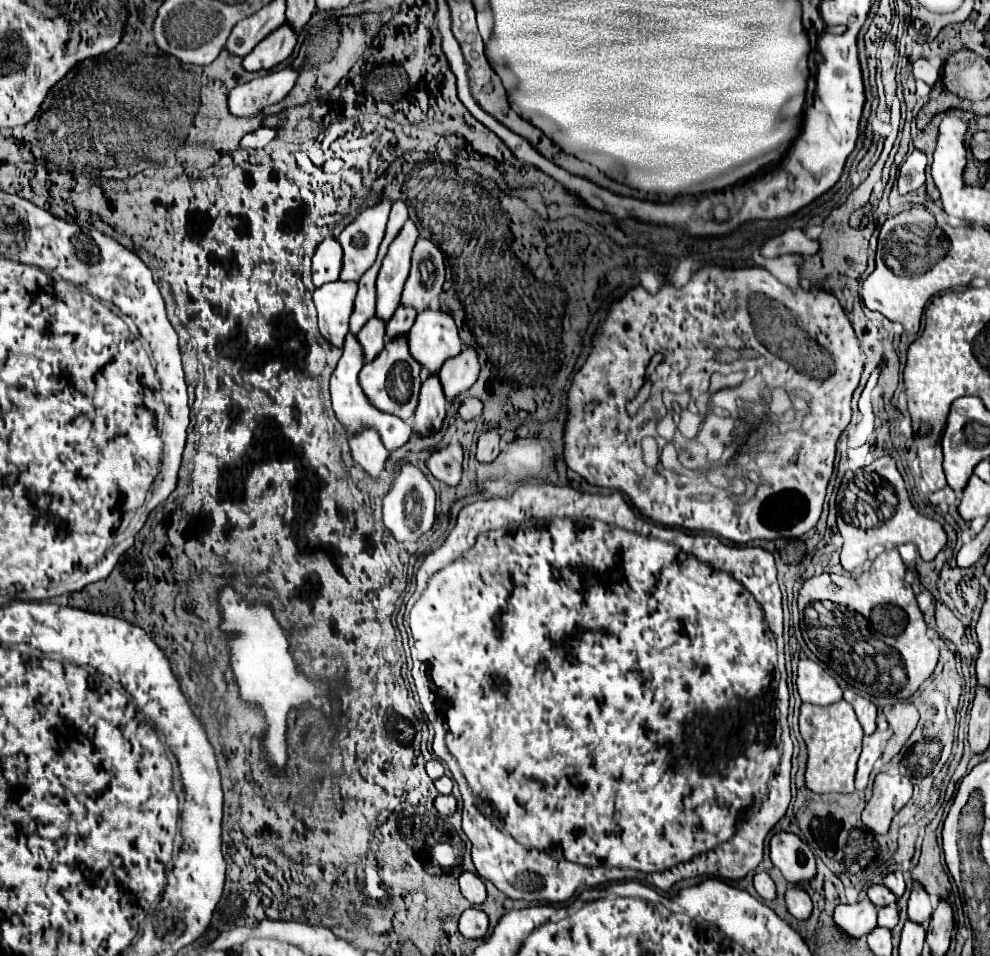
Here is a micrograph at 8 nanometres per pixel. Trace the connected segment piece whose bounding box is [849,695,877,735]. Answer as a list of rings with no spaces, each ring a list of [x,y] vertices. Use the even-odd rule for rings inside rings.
[[[859,695],[851,697],[851,699],[849,699],[849,703],[853,705],[853,709],[855,709],[857,717],[859,717],[859,723],[861,723],[861,727],[863,727],[865,735],[875,733],[875,729],[877,729],[877,723],[875,723],[877,707],[875,707],[869,699],[863,699],[863,697],[859,697]]]

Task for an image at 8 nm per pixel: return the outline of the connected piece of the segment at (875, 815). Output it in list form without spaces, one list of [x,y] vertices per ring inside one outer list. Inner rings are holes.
[[[879,773],[873,783],[873,795],[863,809],[863,823],[873,833],[887,833],[891,819],[911,799],[913,785],[905,775]]]

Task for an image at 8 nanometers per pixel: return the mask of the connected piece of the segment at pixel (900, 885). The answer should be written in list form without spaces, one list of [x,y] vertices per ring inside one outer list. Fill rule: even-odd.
[[[895,871],[895,873],[889,873],[885,879],[883,879],[883,885],[887,889],[891,889],[897,897],[901,897],[905,893],[905,879],[903,879],[903,873]]]

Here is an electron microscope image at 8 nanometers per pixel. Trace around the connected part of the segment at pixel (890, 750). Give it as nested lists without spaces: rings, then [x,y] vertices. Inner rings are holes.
[[[897,703],[887,713],[887,721],[889,721],[889,727],[893,729],[893,737],[887,741],[885,751],[883,751],[885,763],[889,763],[901,751],[905,741],[911,737],[913,729],[919,721],[919,713],[911,703]]]

